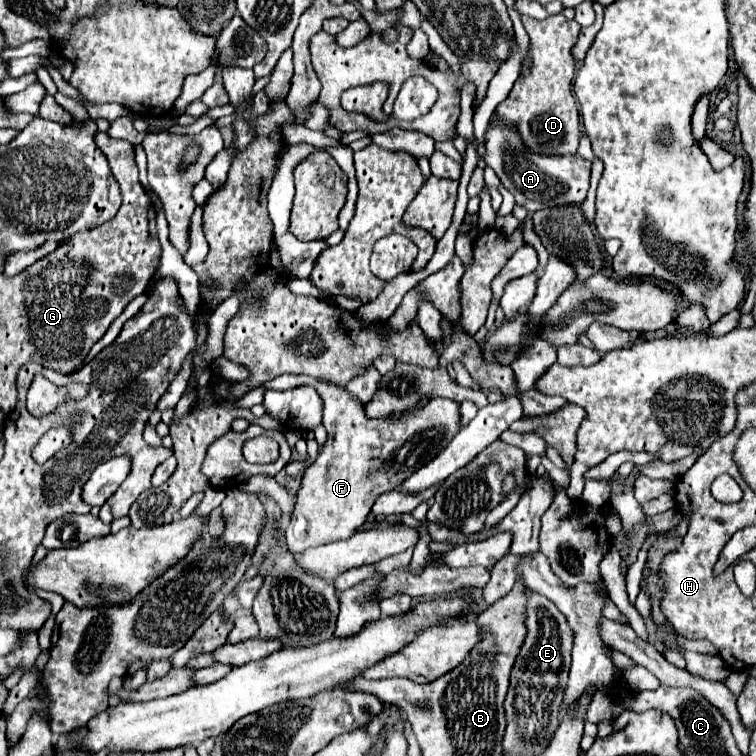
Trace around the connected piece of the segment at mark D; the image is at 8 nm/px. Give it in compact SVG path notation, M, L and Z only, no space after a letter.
M562 14L546 20L522 16L522 24L530 36L530 70L518 78L508 98L496 108L496 114L506 122L516 122L518 132L526 146L540 154L576 154L580 140L580 116L578 104L572 94L572 78L576 74L576 62L570 54L578 40L580 26L574 20L566 20Z

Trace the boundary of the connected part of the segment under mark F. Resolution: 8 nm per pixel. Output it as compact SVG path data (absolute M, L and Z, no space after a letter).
M282 374L264 386L268 390L288 390L294 386L310 384L324 400L324 420L328 440L318 458L306 468L302 486L298 490L296 506L290 524L284 529L286 546L290 552L304 552L310 546L350 538L364 522L374 500L400 486L410 474L428 464L438 452L460 432L460 404L448 398L432 398L424 408L416 410L410 418L372 422L344 386L320 382L318 378Z

